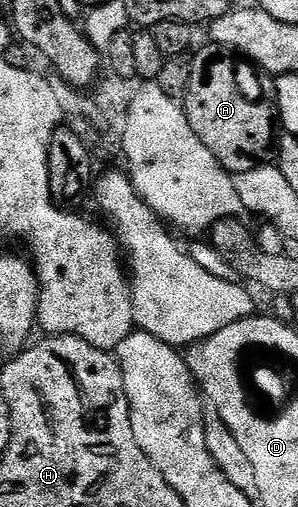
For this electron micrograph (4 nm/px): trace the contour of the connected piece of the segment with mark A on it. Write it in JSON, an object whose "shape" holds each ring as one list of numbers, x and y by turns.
{"shape":[[199,46,193,52,195,55,190,63,190,80,186,83,184,110,196,137,200,137,204,145,208,145,208,149,216,157,216,161,220,161,222,167,231,173,247,171,259,166,269,151,271,154,276,143,276,79,269,71,263,71,249,61,243,61,228,47,209,46]]}

